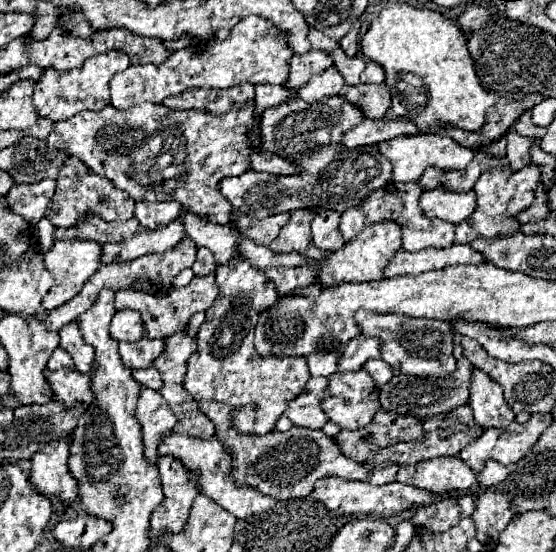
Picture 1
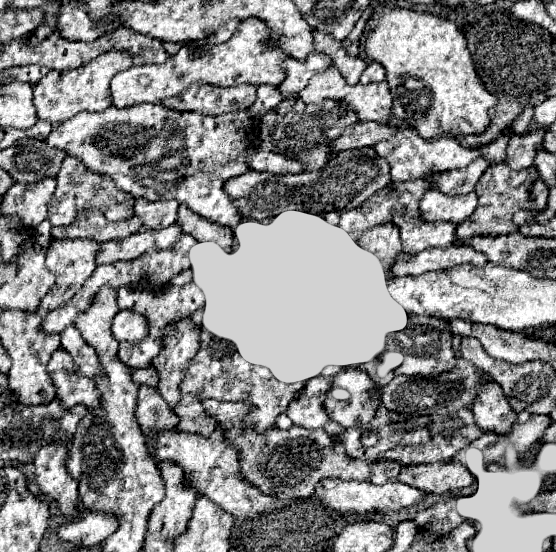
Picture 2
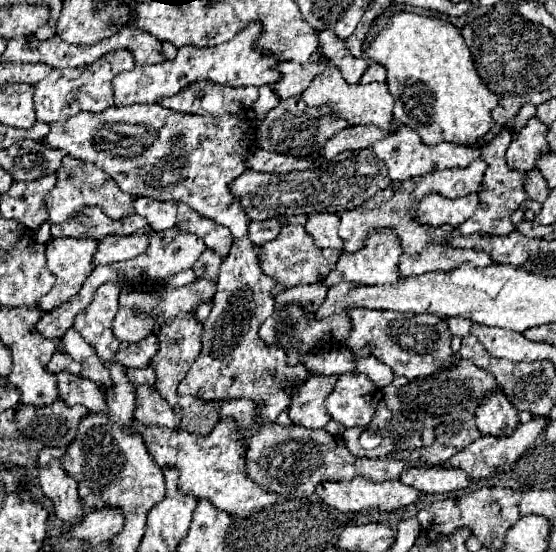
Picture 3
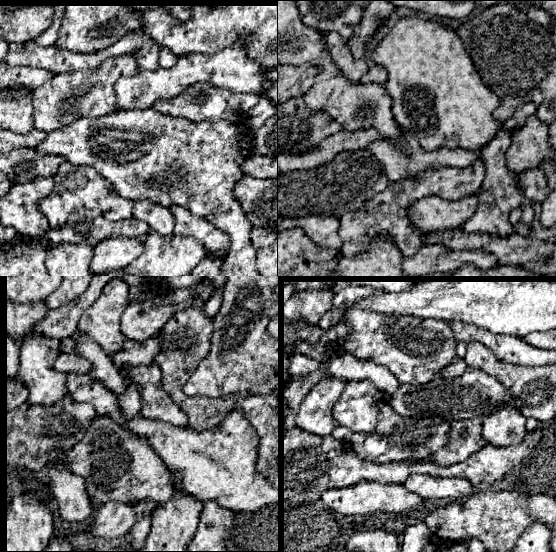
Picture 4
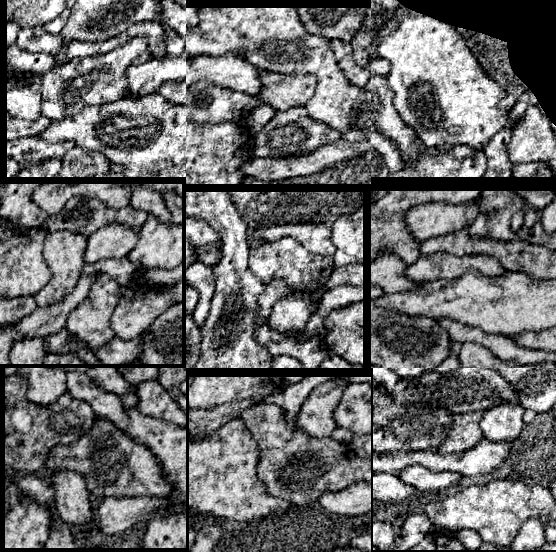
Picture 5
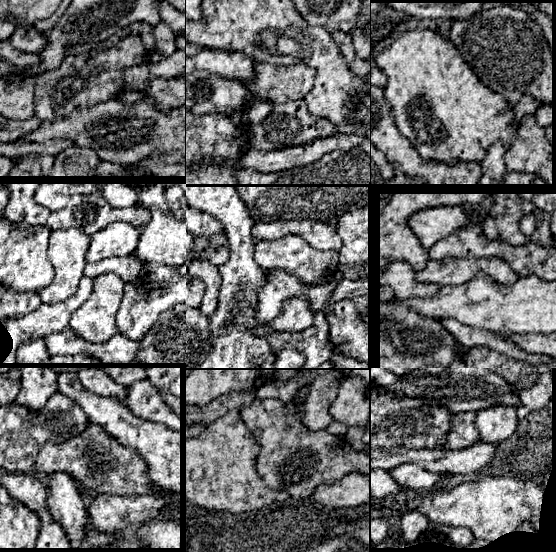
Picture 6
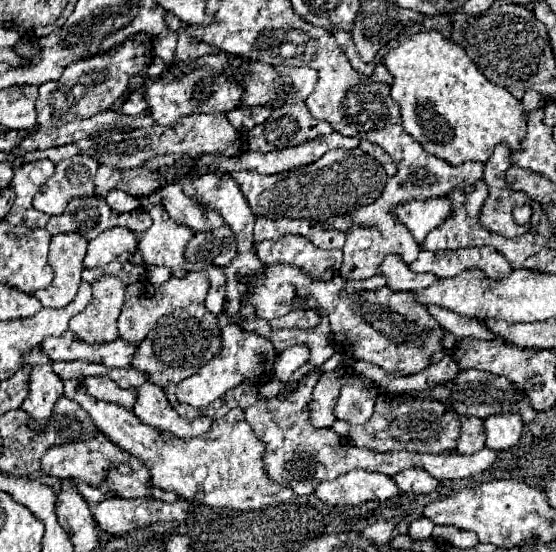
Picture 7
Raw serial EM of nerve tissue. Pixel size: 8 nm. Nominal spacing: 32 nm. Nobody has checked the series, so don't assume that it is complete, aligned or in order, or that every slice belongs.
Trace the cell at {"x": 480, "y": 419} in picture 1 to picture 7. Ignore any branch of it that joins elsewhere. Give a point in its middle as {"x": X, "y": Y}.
{"x": 504, "y": 432}

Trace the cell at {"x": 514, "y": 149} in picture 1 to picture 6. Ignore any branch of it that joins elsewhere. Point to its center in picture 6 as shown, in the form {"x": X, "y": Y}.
{"x": 530, "y": 153}

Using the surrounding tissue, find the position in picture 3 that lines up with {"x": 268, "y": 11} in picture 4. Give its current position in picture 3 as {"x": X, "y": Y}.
{"x": 269, "y": 5}

